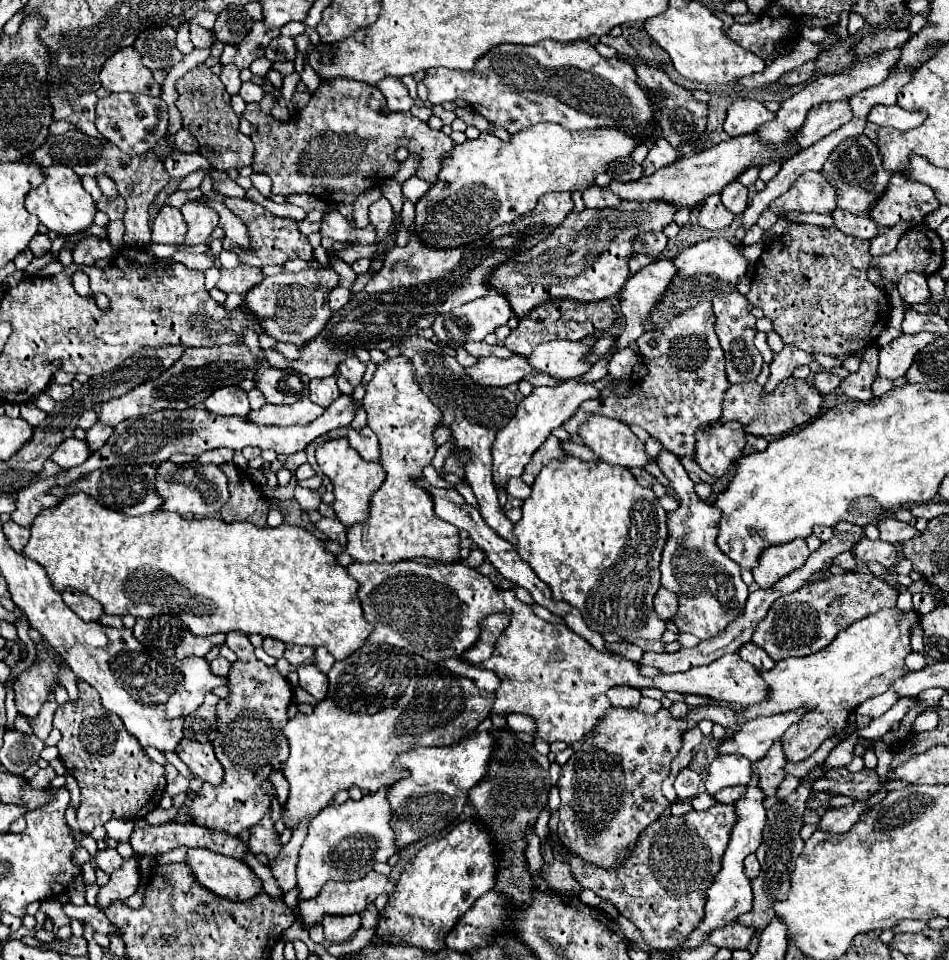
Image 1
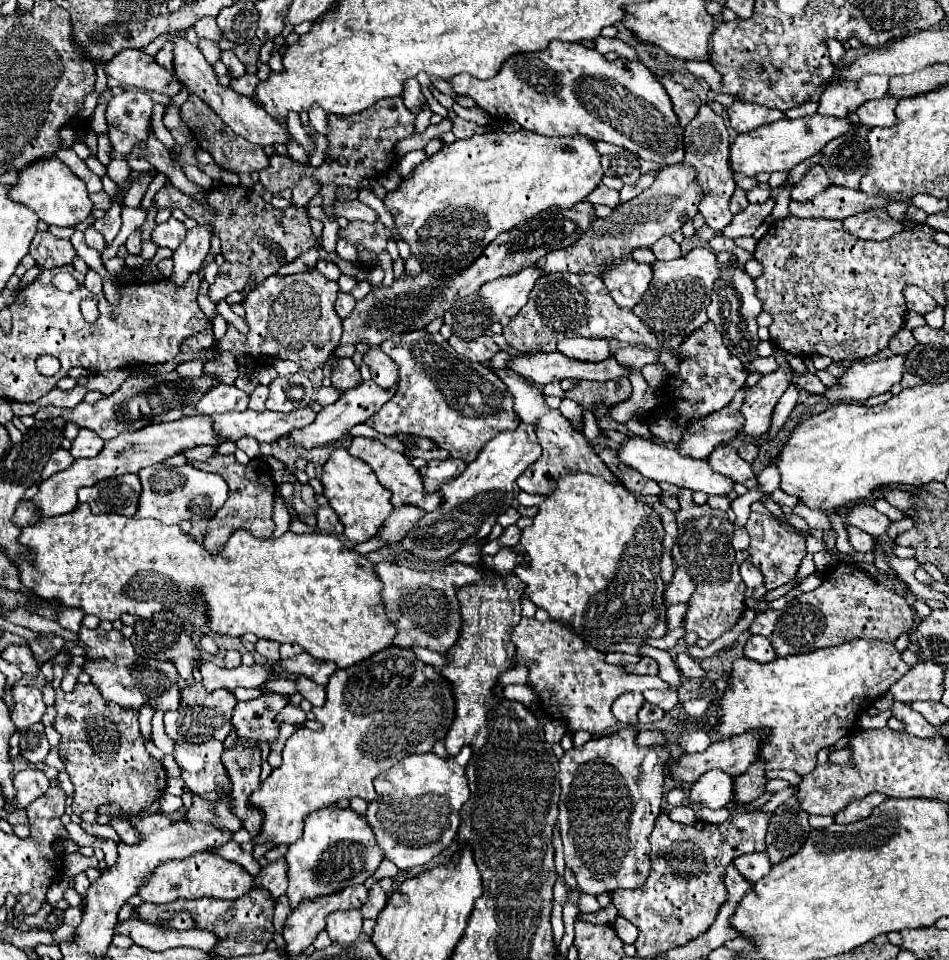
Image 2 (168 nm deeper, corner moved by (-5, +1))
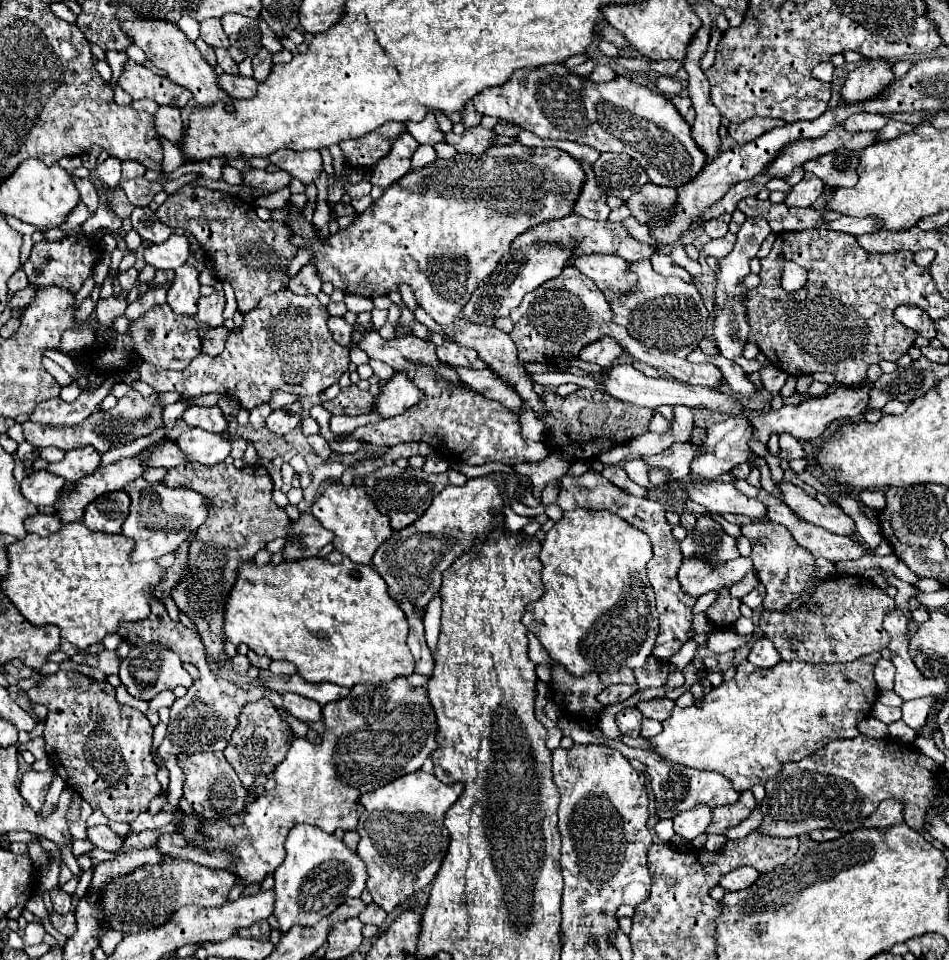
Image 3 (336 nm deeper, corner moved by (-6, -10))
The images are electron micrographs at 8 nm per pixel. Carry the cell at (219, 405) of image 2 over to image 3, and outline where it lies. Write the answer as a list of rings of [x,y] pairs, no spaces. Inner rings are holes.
[[[213,405],[213,407],[189,407],[183,413],[183,419],[187,425],[201,427],[201,429],[207,429],[211,433],[223,433],[229,425],[225,413],[217,405]]]

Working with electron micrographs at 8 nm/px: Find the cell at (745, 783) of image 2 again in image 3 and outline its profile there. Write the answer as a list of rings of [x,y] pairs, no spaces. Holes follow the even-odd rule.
[[[743,791],[739,795],[737,803],[731,805],[721,805],[713,809],[713,821],[707,827],[707,833],[725,833],[729,827],[739,825],[745,817],[749,817],[749,813],[753,811],[753,807],[757,805],[755,797],[751,791]]]

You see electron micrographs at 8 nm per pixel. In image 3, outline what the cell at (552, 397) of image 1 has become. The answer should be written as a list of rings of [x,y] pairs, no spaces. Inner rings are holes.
[[[477,477],[469,479],[461,487],[447,487],[439,495],[433,497],[429,509],[415,521],[413,525],[395,531],[391,539],[387,539],[373,555],[373,567],[385,579],[389,587],[389,595],[395,603],[405,611],[409,623],[409,639],[407,645],[417,659],[415,673],[431,675],[435,661],[425,643],[423,633],[423,617],[415,613],[415,607],[425,609],[435,591],[441,587],[441,575],[449,569],[457,557],[475,549],[475,541],[485,543],[487,537],[505,525],[505,515],[501,509],[505,507],[503,491],[495,477]]]

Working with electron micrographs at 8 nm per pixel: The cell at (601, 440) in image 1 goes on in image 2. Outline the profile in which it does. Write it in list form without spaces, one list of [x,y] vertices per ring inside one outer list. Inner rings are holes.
[[[632,436],[628,442],[624,442],[618,450],[618,456],[620,460],[638,470],[642,476],[650,478],[650,480],[656,480],[656,482],[670,482],[678,488],[688,488],[688,490],[700,490],[708,496],[728,496],[734,488],[734,480],[714,472],[710,468],[710,464],[706,460],[692,460],[692,458],[686,458],[682,454],[678,454],[676,450],[670,450],[666,446],[660,446],[660,444],[652,444],[644,438],[636,438]]]

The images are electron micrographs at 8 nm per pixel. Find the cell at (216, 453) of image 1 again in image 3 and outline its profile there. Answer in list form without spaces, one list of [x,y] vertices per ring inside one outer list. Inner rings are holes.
[[[167,443],[167,445],[151,445],[149,449],[149,457],[145,459],[145,465],[149,467],[177,467],[177,465],[183,465],[183,463],[189,463],[187,455],[183,455],[183,451],[175,445],[175,443]]]

